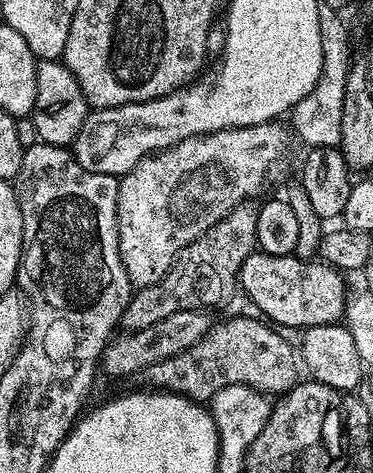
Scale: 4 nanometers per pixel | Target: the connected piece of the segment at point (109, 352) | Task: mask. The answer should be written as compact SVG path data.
M183 310L174 312L174 316L166 316L158 320L158 324L150 324L150 328L117 333L105 345L102 355L103 373L105 370L112 378L128 378L139 370L140 373L147 371L148 367L162 360L170 360L186 352L186 348L194 348L194 344L198 344L198 340L206 336L210 325L208 316L203 310Z

